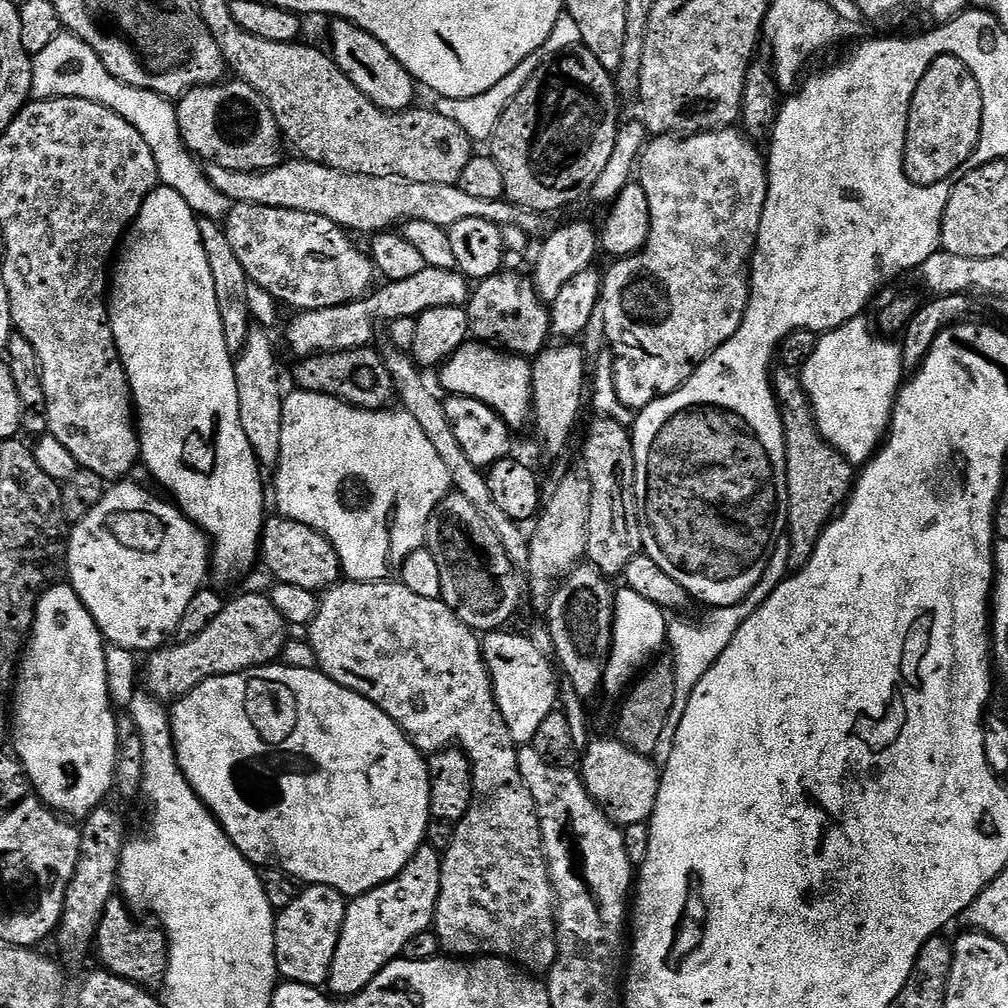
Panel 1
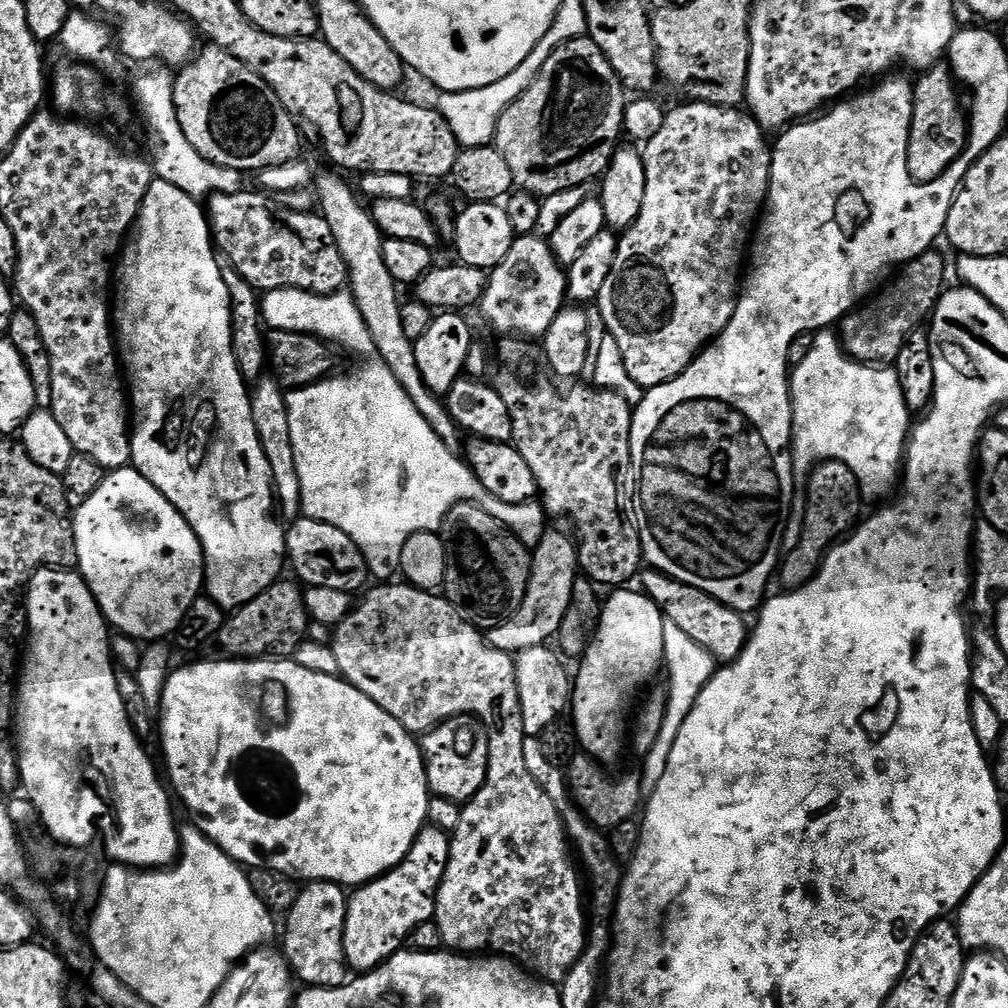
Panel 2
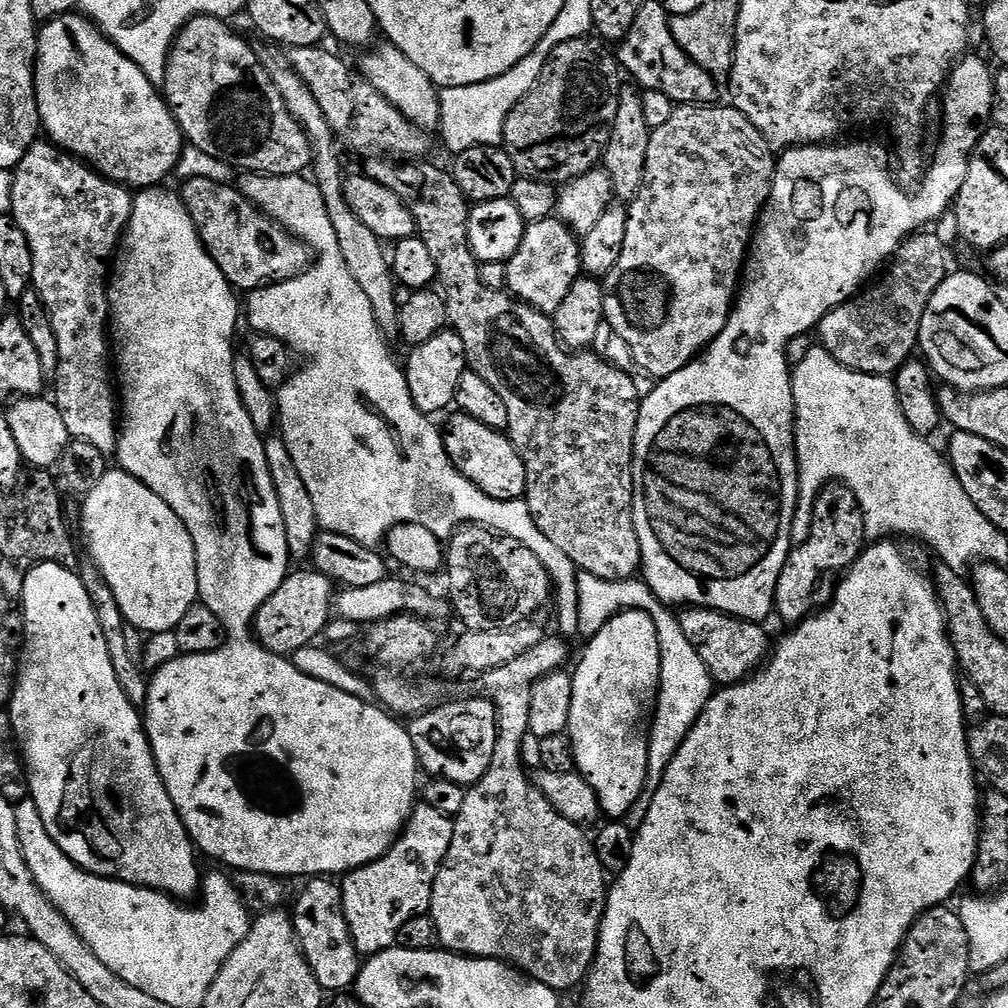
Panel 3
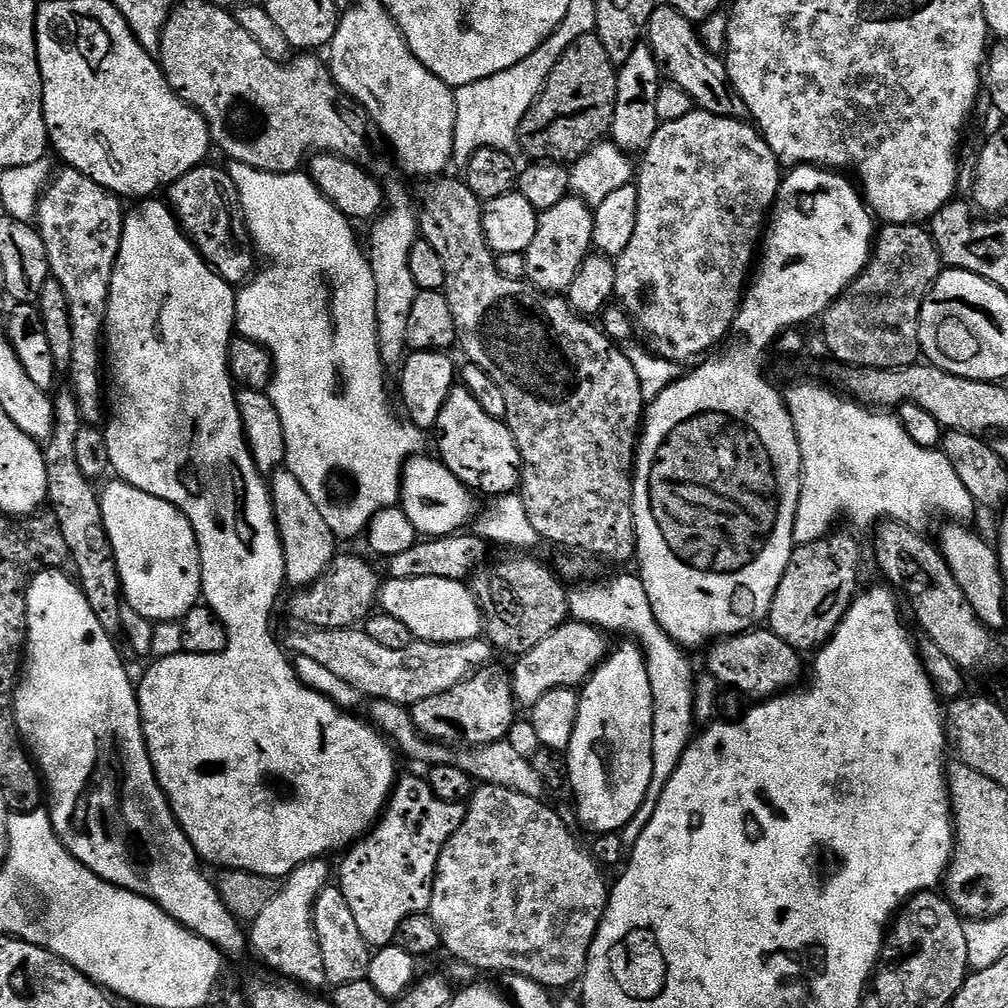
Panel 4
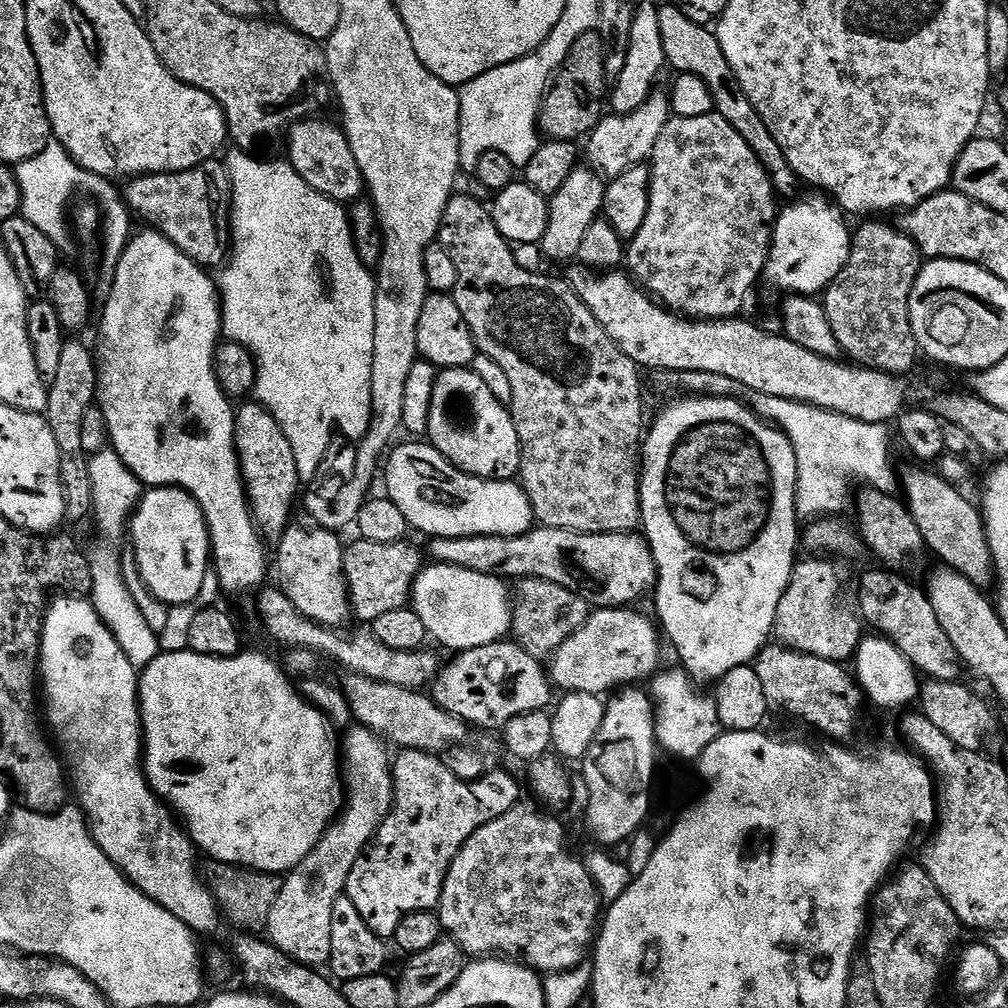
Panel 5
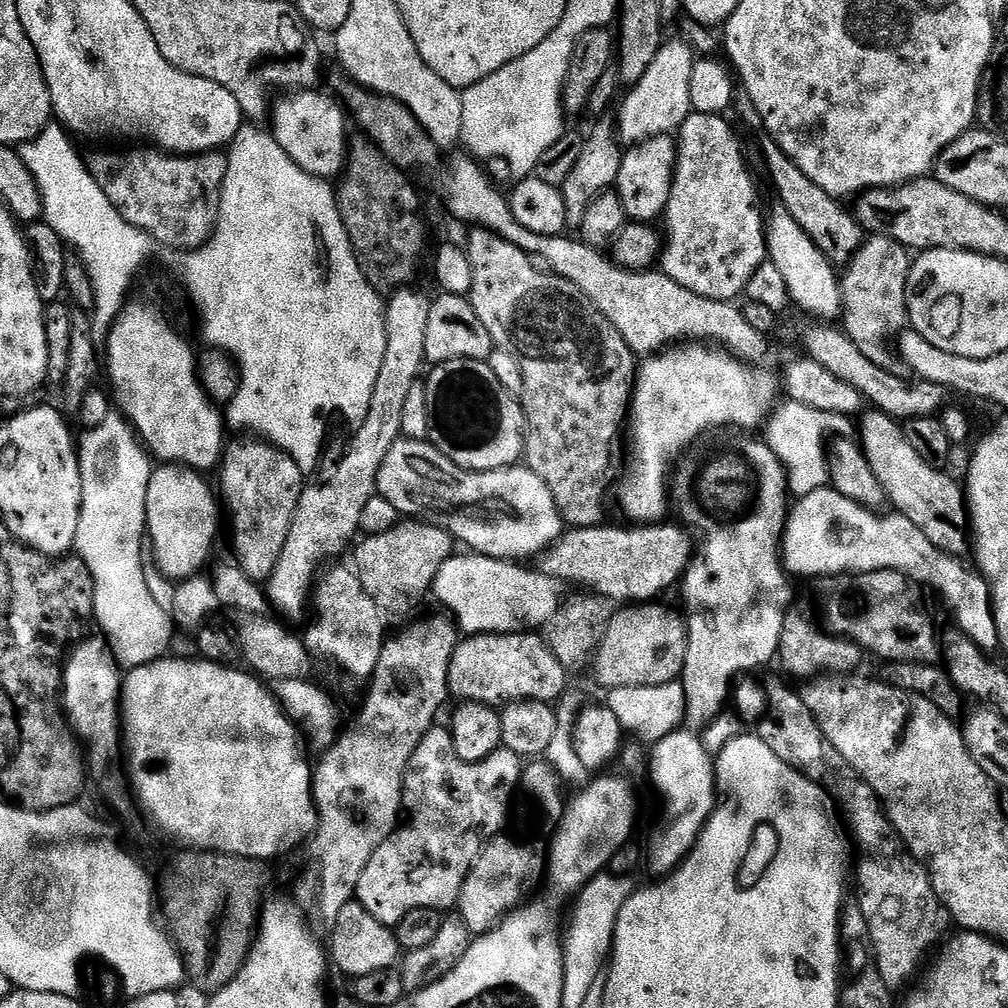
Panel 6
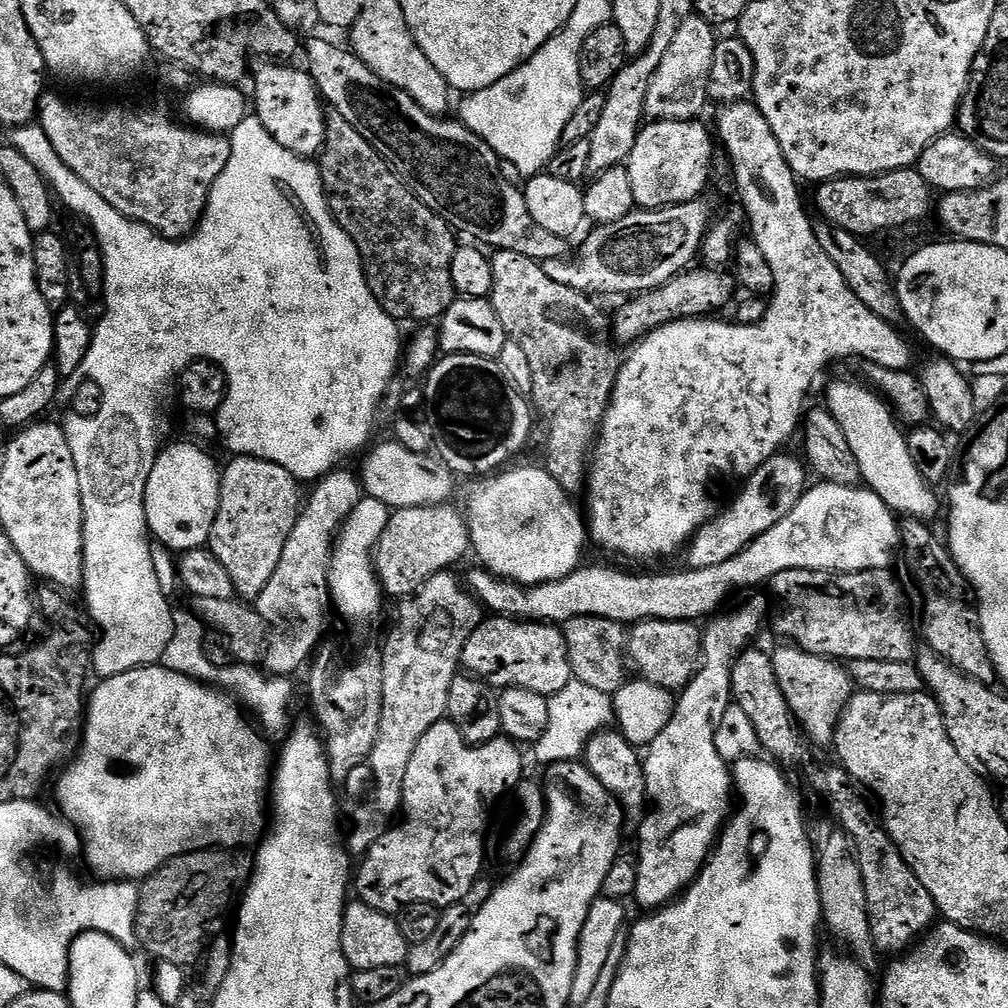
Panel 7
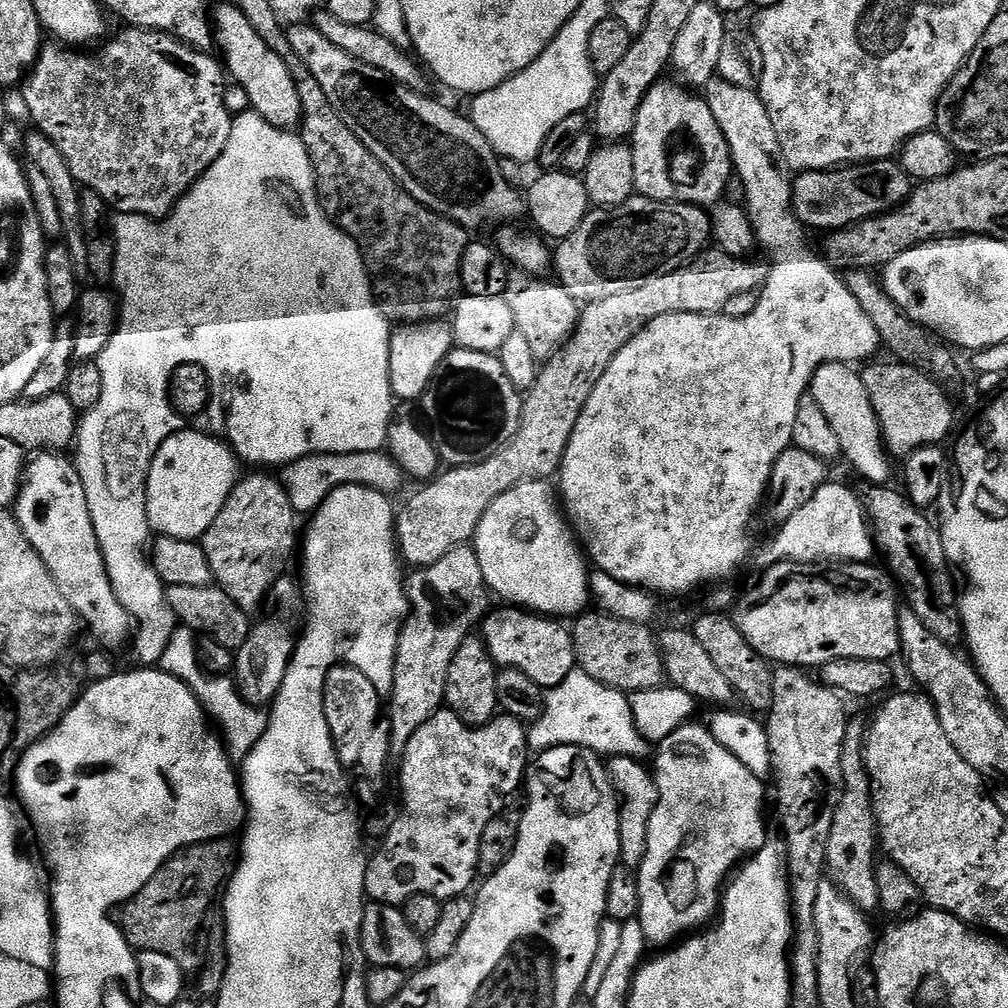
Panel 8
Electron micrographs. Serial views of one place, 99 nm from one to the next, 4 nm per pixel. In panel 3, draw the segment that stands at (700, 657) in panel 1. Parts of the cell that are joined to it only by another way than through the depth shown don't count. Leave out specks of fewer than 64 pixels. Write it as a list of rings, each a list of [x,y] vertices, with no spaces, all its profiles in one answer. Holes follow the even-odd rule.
[[[581,572],[578,578],[578,622],[580,632],[591,638],[606,626],[612,616],[624,611],[644,611],[653,619],[654,630],[658,630],[658,646],[660,647],[660,690],[654,705],[654,715],[650,721],[648,733],[648,773],[644,783],[644,792],[630,806],[626,817],[629,830],[635,834],[646,822],[646,814],[650,811],[650,802],[654,802],[654,794],[658,786],[662,786],[662,778],[674,762],[674,754],[686,742],[692,733],[692,727],[706,710],[714,695],[714,681],[706,662],[698,658],[698,650],[686,642],[686,634],[682,634],[677,613],[650,590],[643,579],[603,580],[594,578],[594,574]]]

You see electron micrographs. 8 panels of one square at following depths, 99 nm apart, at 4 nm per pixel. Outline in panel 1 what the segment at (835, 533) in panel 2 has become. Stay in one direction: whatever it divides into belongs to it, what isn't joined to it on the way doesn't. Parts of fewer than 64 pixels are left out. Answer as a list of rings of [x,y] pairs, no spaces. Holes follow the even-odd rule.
[[[780,370],[772,377],[772,389],[780,403],[786,446],[786,486],[788,487],[788,527],[786,545],[789,569],[799,570],[810,562],[820,536],[848,503],[854,487],[854,466],[818,430],[816,415],[804,389],[804,381],[795,371]]]

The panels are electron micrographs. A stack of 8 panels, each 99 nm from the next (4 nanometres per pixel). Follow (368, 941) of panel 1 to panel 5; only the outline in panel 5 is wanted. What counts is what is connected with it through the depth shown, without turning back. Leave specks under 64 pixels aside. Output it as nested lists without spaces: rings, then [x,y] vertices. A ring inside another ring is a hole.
[[[405,748],[392,761],[394,807],[380,824],[370,847],[358,858],[348,879],[346,898],[354,906],[370,930],[385,938],[395,937],[398,922],[406,914],[418,910],[432,910],[440,903],[448,867],[460,847],[482,826],[496,820],[502,813],[521,803],[522,784],[510,775],[489,771],[481,780],[463,780],[445,766],[443,759],[432,752]]]

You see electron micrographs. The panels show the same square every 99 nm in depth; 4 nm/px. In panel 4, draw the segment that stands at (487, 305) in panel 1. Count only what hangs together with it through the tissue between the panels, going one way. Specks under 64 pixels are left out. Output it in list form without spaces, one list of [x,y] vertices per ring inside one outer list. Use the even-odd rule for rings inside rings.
[[[569,194],[562,198],[562,202],[558,202],[558,206],[539,213],[534,242],[530,242],[530,246],[523,253],[528,283],[543,292],[567,293],[568,287],[574,282],[574,274],[578,274],[582,262],[593,251],[593,234],[593,209],[579,196]]]

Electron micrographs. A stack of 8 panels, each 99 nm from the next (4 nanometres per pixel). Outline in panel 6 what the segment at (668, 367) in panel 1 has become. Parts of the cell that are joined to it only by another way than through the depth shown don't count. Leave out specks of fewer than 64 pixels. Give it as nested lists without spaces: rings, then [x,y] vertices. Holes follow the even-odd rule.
[[[693,112],[680,127],[672,189],[662,213],[666,239],[658,268],[678,286],[702,298],[732,302],[769,254],[766,208],[760,205],[760,188],[744,161],[735,130],[724,119],[723,115]]]

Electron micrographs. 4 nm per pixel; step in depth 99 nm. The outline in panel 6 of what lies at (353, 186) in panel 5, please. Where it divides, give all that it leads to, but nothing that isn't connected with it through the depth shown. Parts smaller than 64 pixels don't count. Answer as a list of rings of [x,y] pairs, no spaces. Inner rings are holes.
[[[296,90],[281,95],[270,112],[270,131],[278,146],[282,146],[282,150],[286,150],[288,157],[306,174],[332,182],[343,173],[348,158],[350,140],[347,140],[348,128],[344,125],[346,112],[330,97],[312,91],[316,90]]]

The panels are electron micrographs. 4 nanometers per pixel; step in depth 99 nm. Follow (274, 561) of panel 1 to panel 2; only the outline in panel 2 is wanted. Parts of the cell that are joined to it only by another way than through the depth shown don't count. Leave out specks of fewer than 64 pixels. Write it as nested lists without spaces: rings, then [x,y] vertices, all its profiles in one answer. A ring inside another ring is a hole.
[[[297,518],[291,521],[286,528],[286,560],[290,568],[296,571],[295,579],[308,588],[325,588],[356,594],[356,591],[359,593],[365,587],[363,584],[370,580],[368,560],[360,553],[359,546],[350,538],[346,538],[346,534],[338,530],[338,526],[330,526],[326,522],[307,518]]]

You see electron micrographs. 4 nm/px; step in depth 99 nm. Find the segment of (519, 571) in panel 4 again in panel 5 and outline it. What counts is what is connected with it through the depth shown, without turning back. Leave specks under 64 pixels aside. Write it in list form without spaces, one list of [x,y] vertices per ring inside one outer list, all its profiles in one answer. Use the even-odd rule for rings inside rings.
[[[521,580],[520,596],[524,600],[536,600],[512,625],[511,635],[515,643],[537,658],[551,657],[559,650],[566,638],[573,636],[586,623],[590,615],[590,605],[578,594],[545,580]]]

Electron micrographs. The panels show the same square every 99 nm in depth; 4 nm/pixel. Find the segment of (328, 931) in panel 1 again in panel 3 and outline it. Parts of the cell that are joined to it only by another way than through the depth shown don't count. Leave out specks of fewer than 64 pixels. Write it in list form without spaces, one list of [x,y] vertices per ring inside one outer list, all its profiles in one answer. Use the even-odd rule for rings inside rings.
[[[312,878],[305,884],[308,885],[301,890],[296,910],[292,912],[296,937],[310,970],[314,970],[314,978],[318,978],[325,993],[340,994],[355,985],[362,967],[362,957],[354,946],[344,917],[342,888],[332,878]]]

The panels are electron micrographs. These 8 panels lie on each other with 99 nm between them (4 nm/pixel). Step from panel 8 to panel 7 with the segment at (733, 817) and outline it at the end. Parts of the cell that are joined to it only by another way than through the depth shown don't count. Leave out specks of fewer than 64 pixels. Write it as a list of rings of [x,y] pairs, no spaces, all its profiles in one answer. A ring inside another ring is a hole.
[[[756,596],[749,604],[733,612],[713,615],[707,621],[708,628],[706,624],[702,632],[702,666],[696,669],[696,677],[679,693],[670,722],[662,734],[647,745],[643,761],[652,805],[638,824],[640,850],[634,895],[635,902],[644,910],[655,910],[672,903],[695,880],[708,863],[733,811],[734,776],[729,761],[721,758],[716,749],[716,729],[734,704],[732,666],[737,656],[759,634],[760,623],[764,620],[763,608],[763,598]]]

